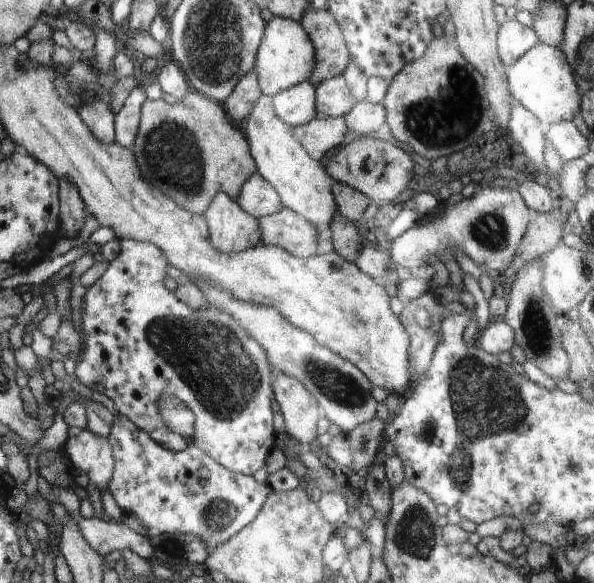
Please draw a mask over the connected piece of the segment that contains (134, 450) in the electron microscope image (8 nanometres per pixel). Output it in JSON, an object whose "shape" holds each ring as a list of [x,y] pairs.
{"shape":[[[176,394],[162,398],[160,406],[164,420],[188,442],[188,448],[176,452],[162,446],[134,420],[121,414],[108,437],[117,460],[109,491],[120,508],[136,515],[142,525],[153,529],[155,533],[196,536],[212,552],[258,516],[266,496],[270,494],[270,488],[268,484],[258,484],[254,476],[230,472],[200,450],[194,444],[194,412],[178,402]]]}

